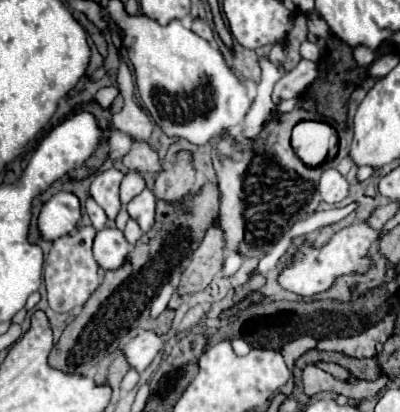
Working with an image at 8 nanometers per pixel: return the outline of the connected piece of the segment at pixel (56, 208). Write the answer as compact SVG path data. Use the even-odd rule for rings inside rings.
M72 192L54 194L38 216L38 228L46 240L70 234L80 220L80 202Z

